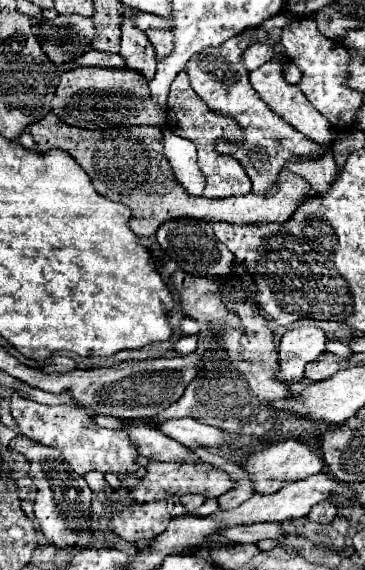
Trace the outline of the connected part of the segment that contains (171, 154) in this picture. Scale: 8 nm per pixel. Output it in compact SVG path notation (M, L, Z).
M170 130L164 132L164 156L168 156L170 166L176 174L176 178L184 184L184 188L200 196L204 190L204 178L202 172L198 170L197 150L190 140L184 140Z

